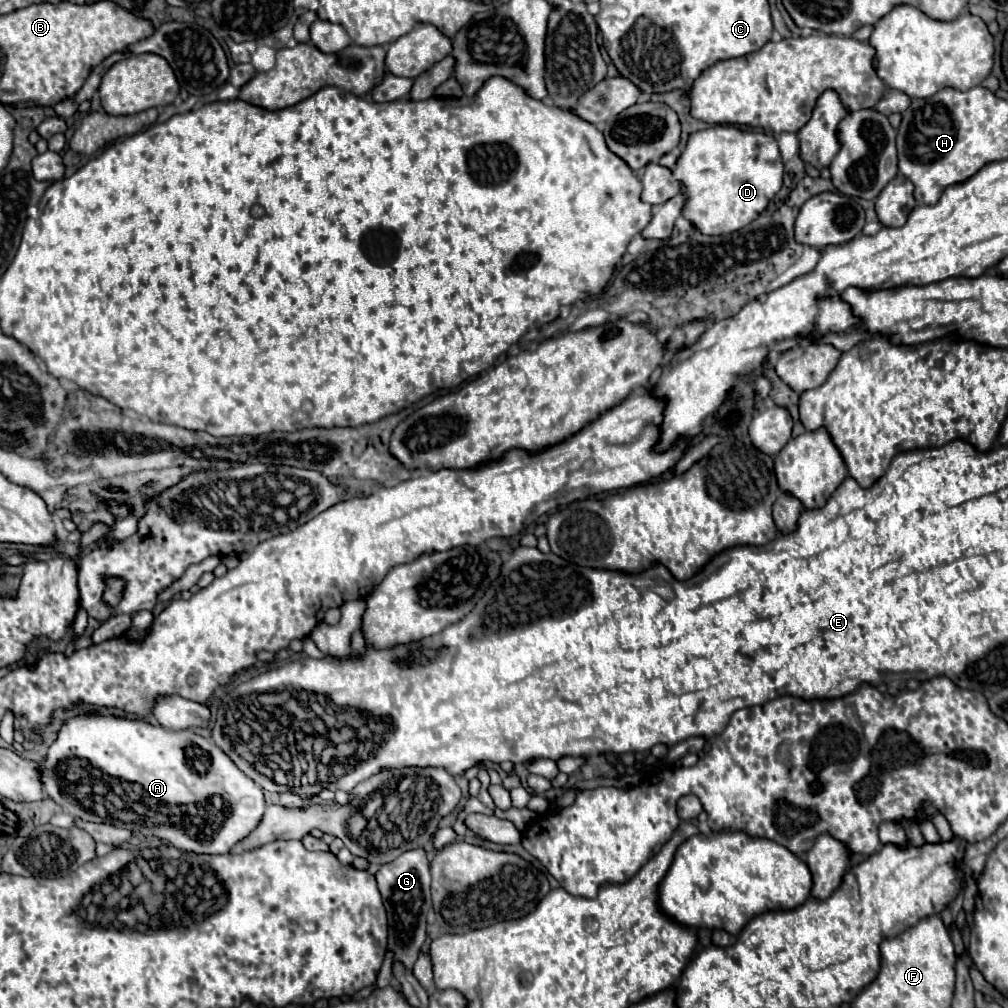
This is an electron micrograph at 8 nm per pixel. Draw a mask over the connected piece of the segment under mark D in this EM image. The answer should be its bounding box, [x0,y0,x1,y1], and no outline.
[673,126,783,234]

